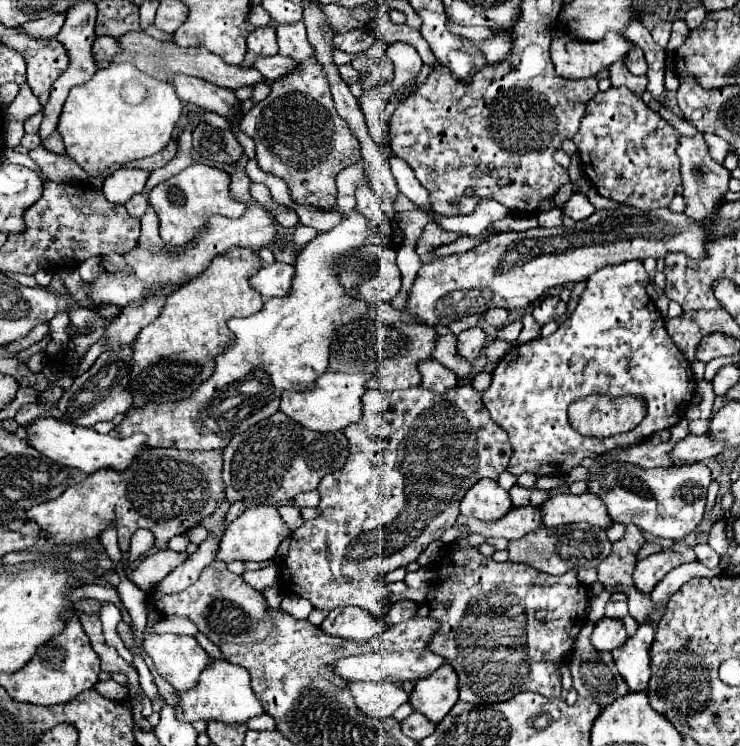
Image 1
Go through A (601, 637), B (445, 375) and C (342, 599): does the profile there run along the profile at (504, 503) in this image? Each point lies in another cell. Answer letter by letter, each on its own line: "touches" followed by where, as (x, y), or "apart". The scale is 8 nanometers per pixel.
A: apart
B: apart
C: touches (469, 489)

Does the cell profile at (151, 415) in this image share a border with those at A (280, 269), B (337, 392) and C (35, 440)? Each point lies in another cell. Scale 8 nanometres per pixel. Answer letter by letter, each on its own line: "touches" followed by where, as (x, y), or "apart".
A: touches (291, 287)
B: touches (299, 386)
C: touches (134, 433)

